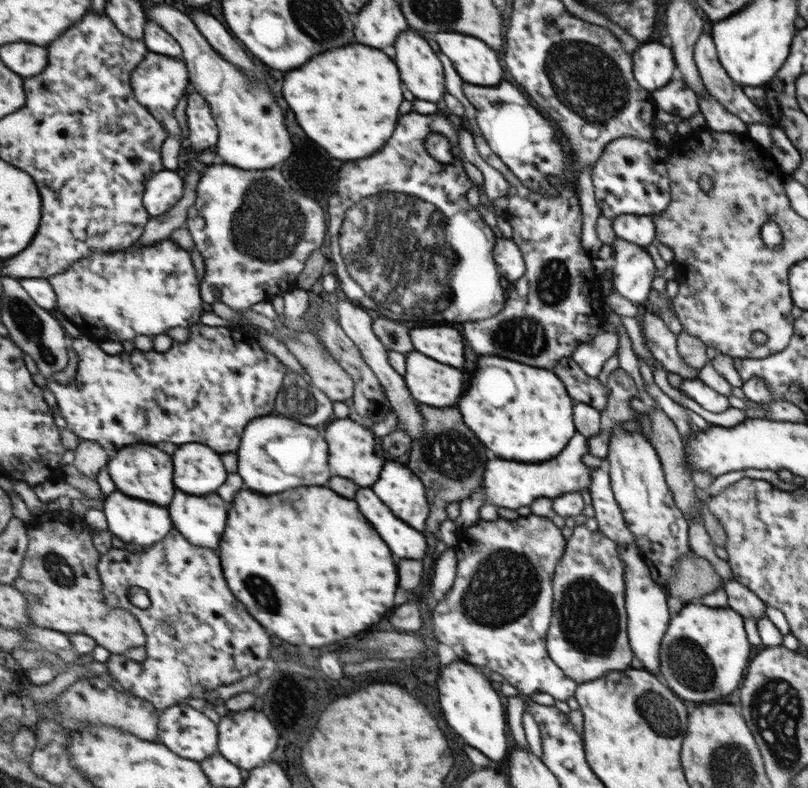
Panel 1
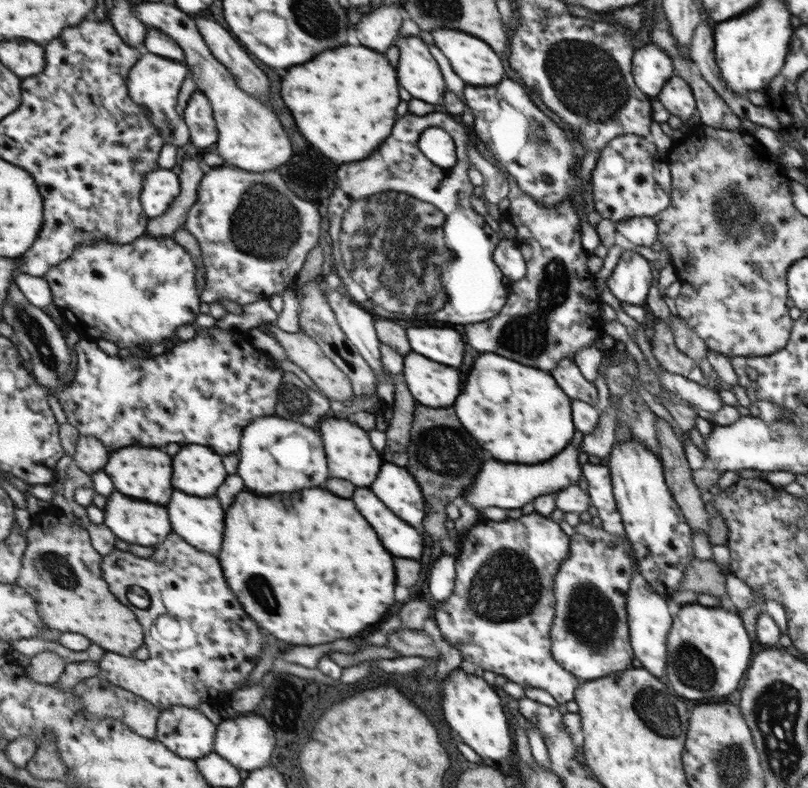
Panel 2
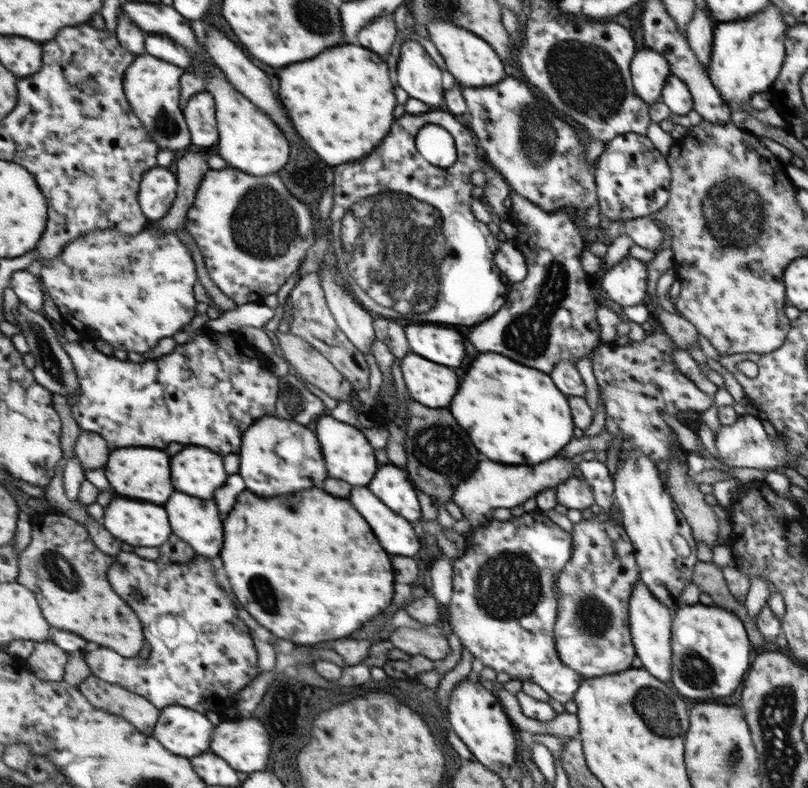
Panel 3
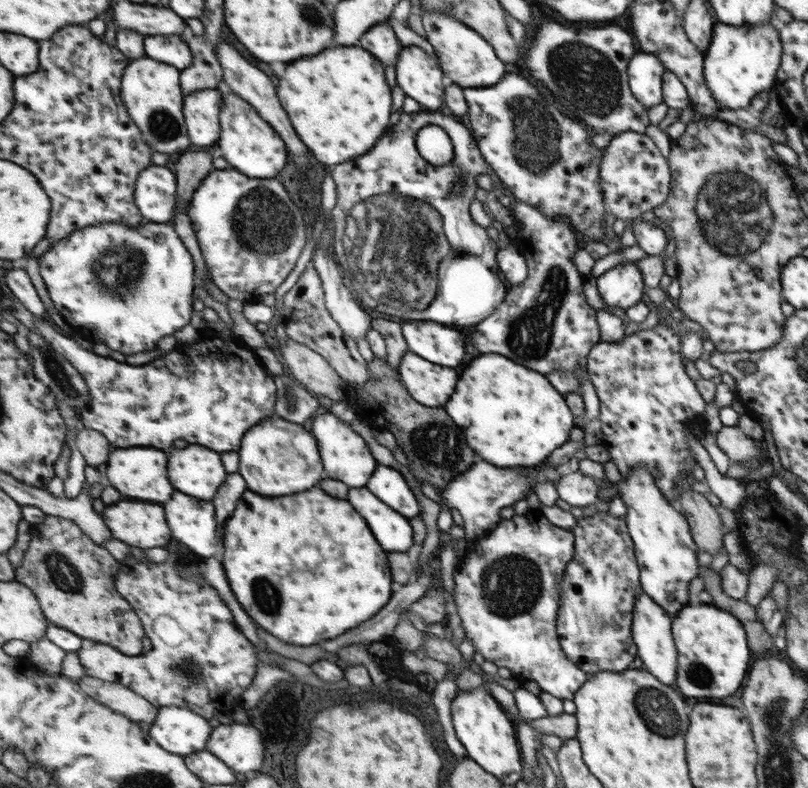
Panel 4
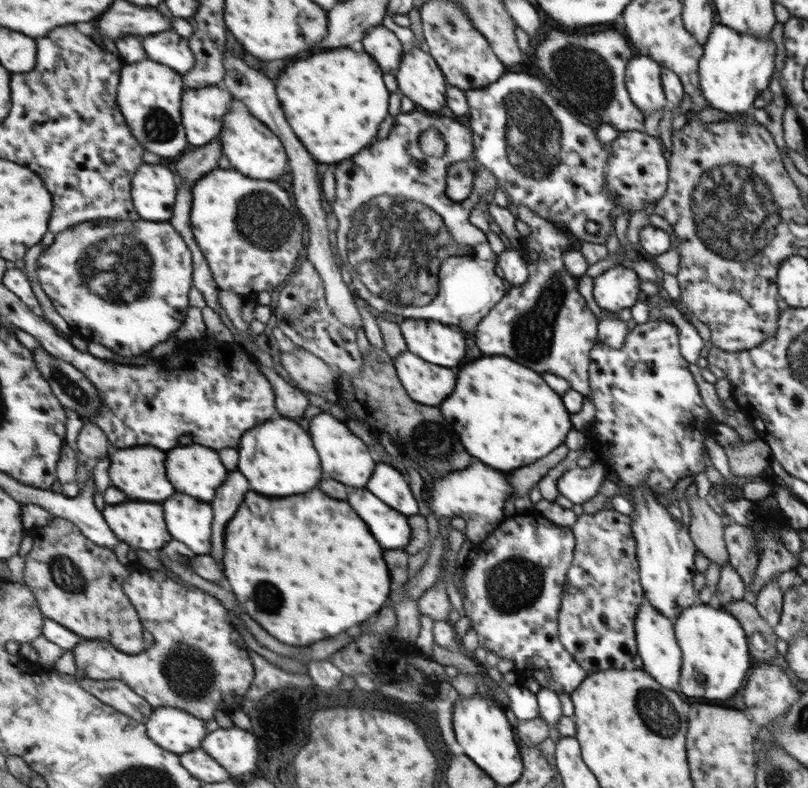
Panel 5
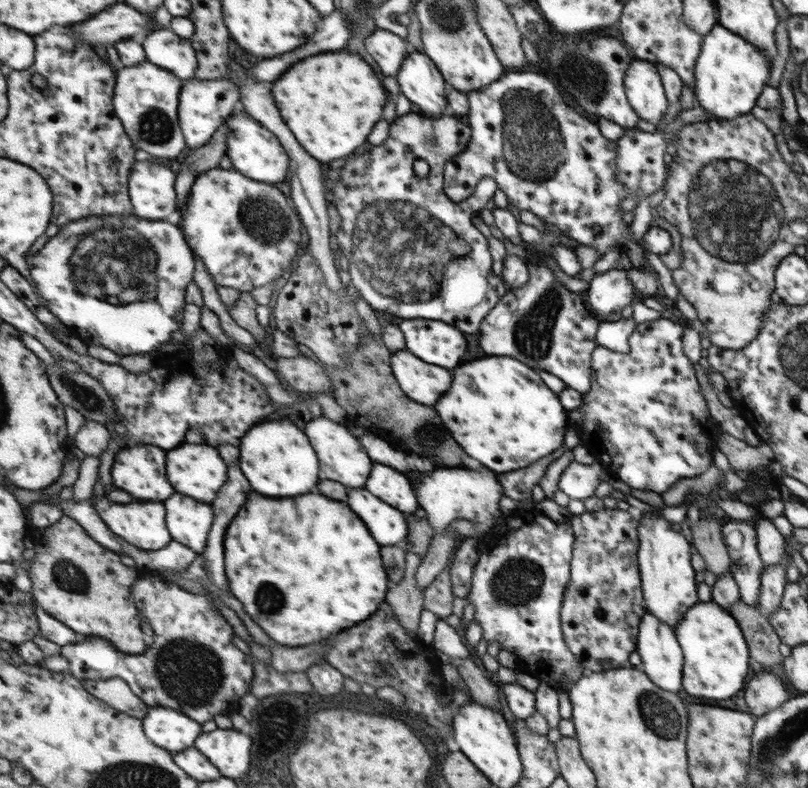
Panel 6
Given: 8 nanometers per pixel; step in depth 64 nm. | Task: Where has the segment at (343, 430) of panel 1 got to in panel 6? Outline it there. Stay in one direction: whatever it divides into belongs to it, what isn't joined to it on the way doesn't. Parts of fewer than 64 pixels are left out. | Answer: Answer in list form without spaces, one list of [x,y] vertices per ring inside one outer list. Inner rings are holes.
[[[319,416],[307,424],[307,432],[309,432],[309,438],[313,440],[313,446],[317,448],[317,454],[321,456],[321,472],[325,474],[325,478],[345,484],[347,490],[365,488],[367,474],[371,470],[371,458],[367,456],[365,448],[357,442],[357,438],[353,438],[345,430],[343,424],[337,424],[325,416]]]

